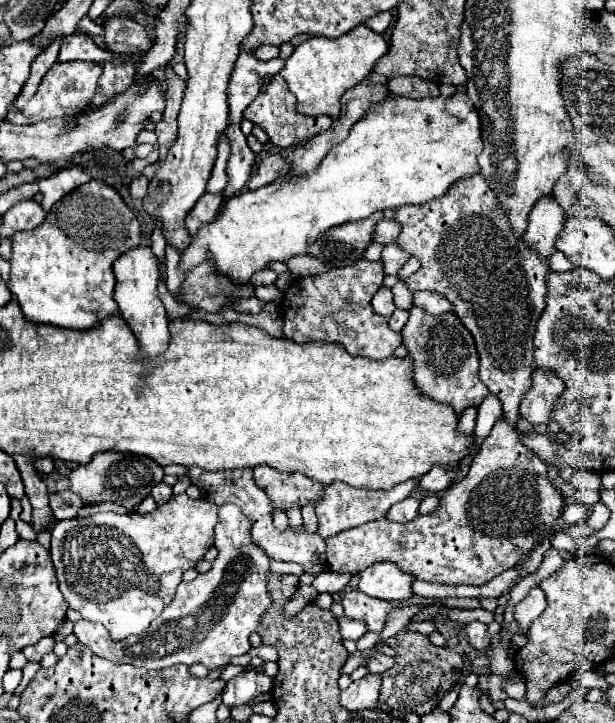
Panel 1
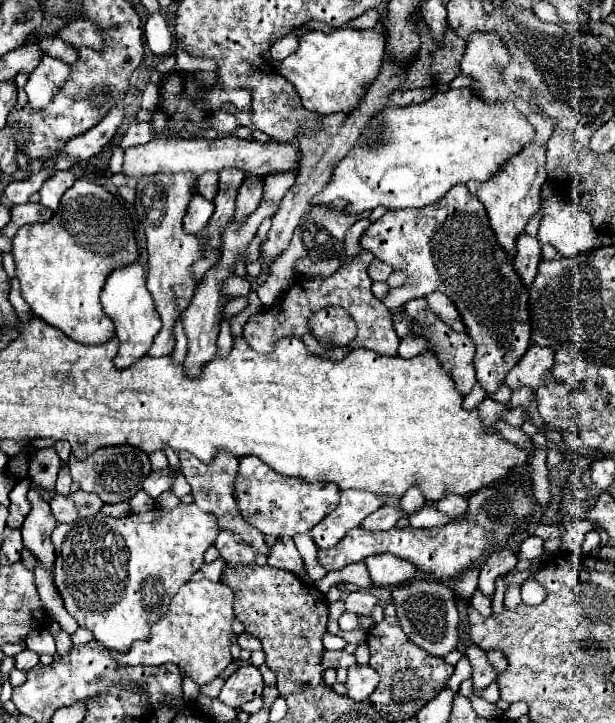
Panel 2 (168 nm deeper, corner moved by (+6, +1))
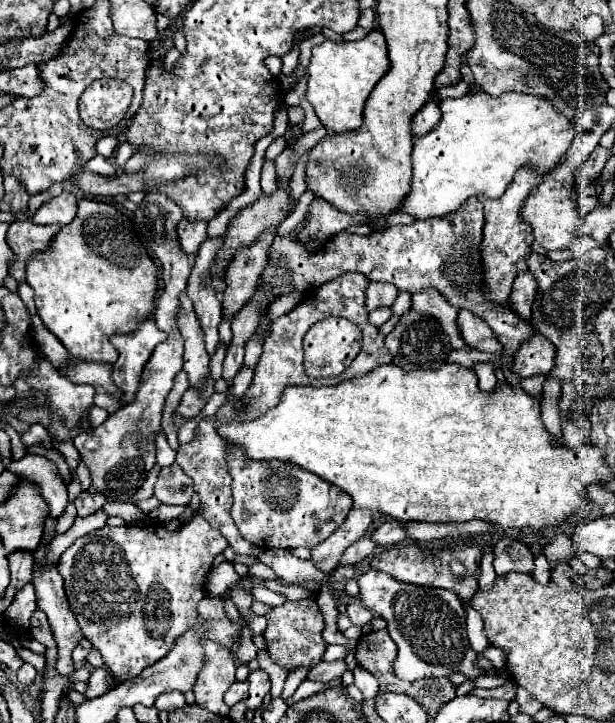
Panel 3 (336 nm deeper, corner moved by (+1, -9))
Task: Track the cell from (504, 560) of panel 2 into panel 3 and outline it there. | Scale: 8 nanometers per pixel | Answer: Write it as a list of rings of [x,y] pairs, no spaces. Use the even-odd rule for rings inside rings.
[[[502,537],[496,545],[494,545],[494,571],[500,573],[510,573],[510,571],[520,571],[520,573],[528,573],[532,575],[534,569],[534,555],[530,553],[530,549],[516,541],[516,539],[508,539]]]

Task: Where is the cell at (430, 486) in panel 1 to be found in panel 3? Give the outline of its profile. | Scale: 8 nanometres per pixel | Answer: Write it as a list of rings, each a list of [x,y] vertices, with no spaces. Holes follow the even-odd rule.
[[[388,521],[388,523],[382,523],[380,527],[376,527],[376,529],[372,531],[370,537],[374,537],[376,545],[382,545],[382,547],[386,547],[386,545],[396,545],[396,543],[400,543],[400,541],[406,539],[406,531],[402,529],[406,523],[407,522],[404,521]]]

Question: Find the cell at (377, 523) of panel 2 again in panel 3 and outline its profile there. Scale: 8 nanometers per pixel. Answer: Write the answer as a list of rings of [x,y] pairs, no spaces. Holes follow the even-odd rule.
[[[364,535],[362,539],[358,539],[356,543],[352,543],[352,545],[344,551],[344,555],[342,555],[342,559],[340,559],[338,565],[358,563],[358,561],[362,561],[364,557],[368,557],[374,549],[376,549],[376,543],[374,543],[368,535]]]

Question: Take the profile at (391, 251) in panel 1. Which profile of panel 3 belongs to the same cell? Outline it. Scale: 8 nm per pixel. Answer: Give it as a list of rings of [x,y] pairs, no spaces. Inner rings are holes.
[[[372,281],[368,285],[366,293],[366,309],[374,311],[378,307],[390,307],[398,295],[398,289],[392,283],[376,283]]]

